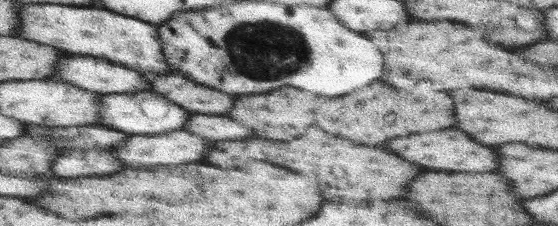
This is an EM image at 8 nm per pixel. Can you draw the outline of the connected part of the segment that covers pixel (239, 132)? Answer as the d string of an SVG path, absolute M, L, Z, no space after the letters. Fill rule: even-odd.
M193 113L185 129L211 140L241 140L255 136L251 128L225 116Z

